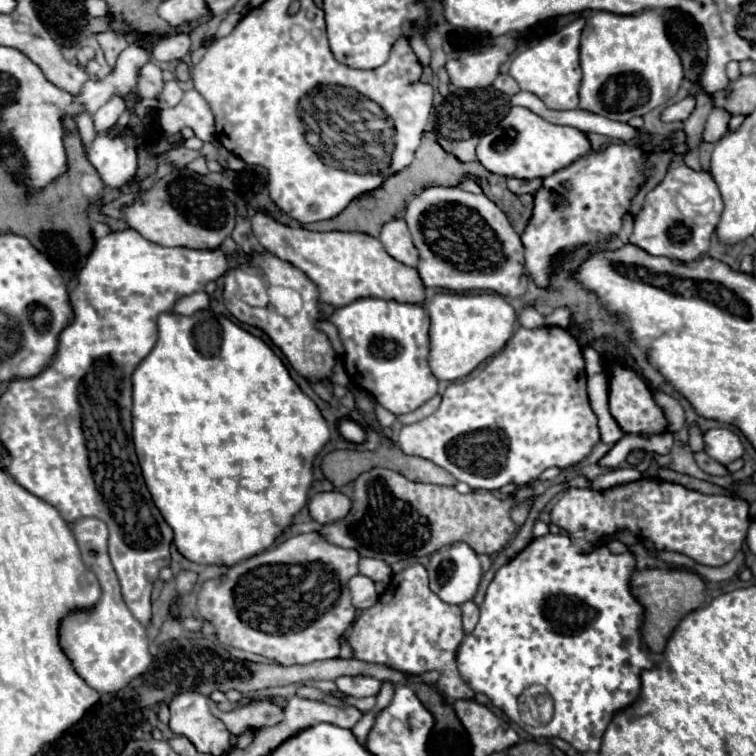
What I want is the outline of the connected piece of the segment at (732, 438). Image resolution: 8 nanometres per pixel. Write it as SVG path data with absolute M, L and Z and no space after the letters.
M712 428L704 434L704 444L706 444L706 454L710 458L714 458L720 464L728 464L734 462L738 458L742 458L744 448L740 438L728 430L728 428Z

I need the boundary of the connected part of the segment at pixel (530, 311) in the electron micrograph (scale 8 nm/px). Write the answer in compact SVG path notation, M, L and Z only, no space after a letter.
M532 306L524 308L518 320L520 320L520 324L522 324L524 328L540 328L540 326L546 324L546 322L544 322L544 316L538 314L536 308L532 308Z

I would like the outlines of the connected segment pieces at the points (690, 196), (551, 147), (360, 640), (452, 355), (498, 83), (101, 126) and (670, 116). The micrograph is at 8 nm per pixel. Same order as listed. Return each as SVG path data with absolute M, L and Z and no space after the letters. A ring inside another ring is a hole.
M674 156L668 174L660 186L648 192L642 212L634 220L630 242L652 256L666 256L678 262L694 262L710 248L710 238L722 214L722 198L714 178L708 172L694 172L686 168L682 156ZM688 204L688 210L682 206Z
M512 106L510 112L506 114L506 118L500 122L500 126L496 128L496 132L490 134L490 140L486 140L486 136L480 138L480 144L476 148L476 156L478 156L478 162L488 170L488 172L494 172L498 176L504 176L504 178L546 178L550 174L554 174L556 170L572 164L576 158L584 156L586 152L590 150L590 142L586 138L584 132L580 132L578 128L572 128L572 126L558 126L558 124L552 124L544 118L540 118L538 114L530 112L528 108L522 108L522 106Z
M414 564L394 574L376 606L362 610L350 628L348 642L354 648L356 658L366 662L386 664L408 674L438 670L440 680L436 686L444 698L472 700L476 692L464 682L454 662L454 648L460 646L462 638L464 632L460 606L448 606L446 602L440 602L440 598L436 598L436 594L432 594L428 588L426 568L422 564Z
M436 294L428 306L430 314L430 368L438 380L460 380L468 376L480 362L498 354L512 338L516 326L516 312L500 294Z
M498 74L498 78L494 80L494 88L508 94L508 96L512 96L512 94L516 94L520 90L518 82L510 74Z
M112 98L112 102L104 104L104 106L94 114L96 132L102 134L102 132L106 132L110 126L114 126L122 112L124 112L124 100L122 100L122 98Z
M686 96L684 100L668 106L662 112L662 120L664 122L678 122L678 120L682 122L682 120L686 120L694 112L694 108L696 108L696 98L694 96Z

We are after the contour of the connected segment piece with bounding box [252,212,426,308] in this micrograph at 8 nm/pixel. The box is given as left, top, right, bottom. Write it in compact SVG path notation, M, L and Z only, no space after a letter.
M264 212L252 216L252 230L260 244L278 258L300 268L320 290L320 300L334 308L352 304L356 298L384 298L422 304L424 284L418 270L394 260L378 238L356 232L310 232L276 222Z

